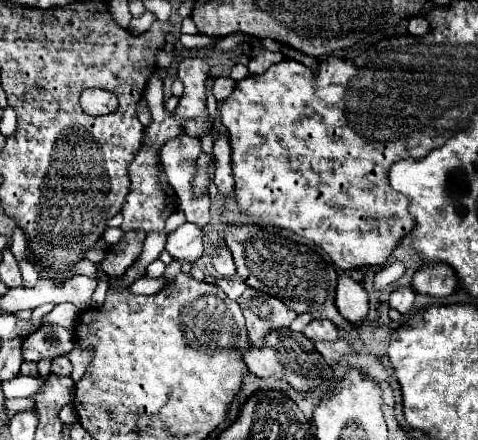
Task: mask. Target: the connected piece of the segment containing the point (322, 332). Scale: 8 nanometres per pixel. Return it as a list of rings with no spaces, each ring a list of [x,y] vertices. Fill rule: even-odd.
[[[312,320],[304,328],[304,336],[312,342],[334,342],[338,338],[338,328],[330,320]]]

